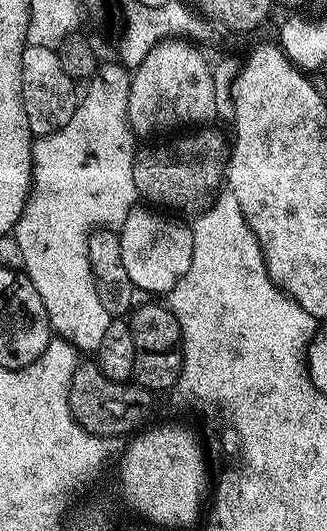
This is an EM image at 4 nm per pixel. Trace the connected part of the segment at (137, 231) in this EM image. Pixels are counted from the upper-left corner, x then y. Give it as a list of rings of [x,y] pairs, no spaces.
[[[143,205],[140,206],[135,209],[130,208],[125,213],[128,214],[121,227],[119,226],[121,259],[136,290],[165,295],[184,277],[192,263],[193,235],[191,225],[188,222],[183,222],[186,220],[182,218],[160,213]]]

